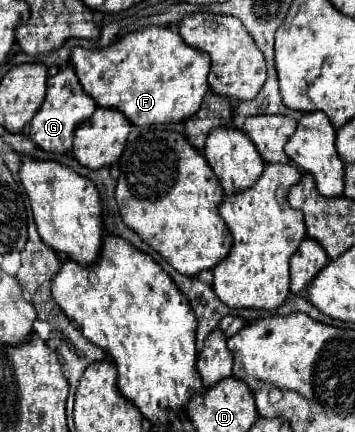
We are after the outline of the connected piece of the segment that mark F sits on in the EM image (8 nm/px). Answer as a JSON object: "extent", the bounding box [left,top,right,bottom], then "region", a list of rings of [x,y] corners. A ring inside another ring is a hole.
{"extent":[71,26,211,126],"region":[[[147,26],[143,30],[123,36],[121,40],[113,42],[109,48],[103,48],[103,50],[73,48],[71,66],[85,94],[91,96],[97,102],[97,106],[123,112],[125,118],[135,126],[151,126],[151,124],[185,122],[187,118],[197,114],[203,102],[203,96],[209,90],[207,74],[211,70],[211,58],[187,46],[177,30],[163,28],[163,26]]]}

